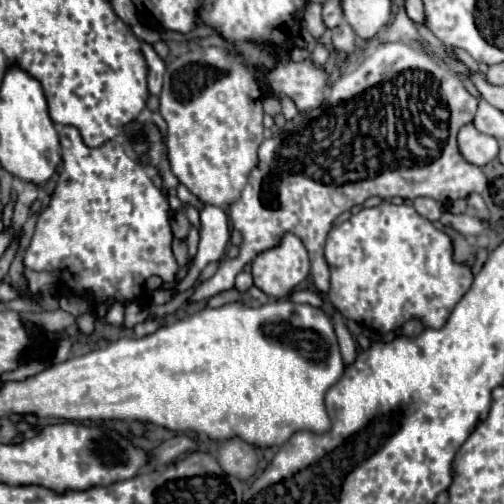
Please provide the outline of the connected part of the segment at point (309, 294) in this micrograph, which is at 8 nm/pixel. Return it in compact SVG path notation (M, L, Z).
M309 290L294 292L289 296L289 300L294 303L307 303L314 307L321 307L323 304L319 294Z

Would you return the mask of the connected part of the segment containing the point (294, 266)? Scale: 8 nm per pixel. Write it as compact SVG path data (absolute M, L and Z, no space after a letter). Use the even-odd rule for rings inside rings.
M290 232L282 234L278 246L260 252L252 262L254 286L270 298L286 298L308 274L308 252L302 240Z

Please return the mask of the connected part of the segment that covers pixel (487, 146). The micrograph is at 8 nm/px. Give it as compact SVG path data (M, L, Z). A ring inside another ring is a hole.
M468 124L460 130L458 146L464 158L476 166L484 166L498 156L498 140L494 136L478 132L474 124Z

